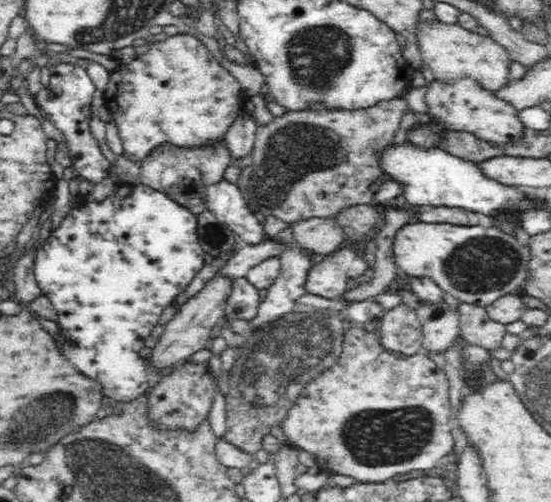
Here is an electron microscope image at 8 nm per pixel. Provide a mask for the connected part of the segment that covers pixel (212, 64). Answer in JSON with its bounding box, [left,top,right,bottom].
[105,34,245,162]

